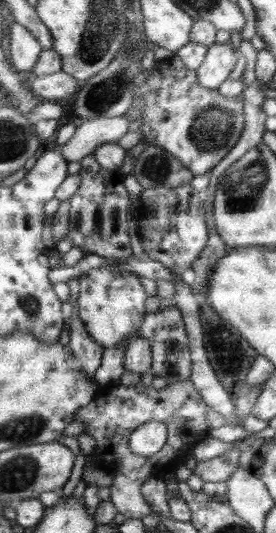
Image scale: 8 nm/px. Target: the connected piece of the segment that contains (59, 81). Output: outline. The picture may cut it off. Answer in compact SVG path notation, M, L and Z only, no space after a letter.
M57 71L51 74L33 76L30 79L31 90L50 101L69 100L79 90L80 82L71 74Z

